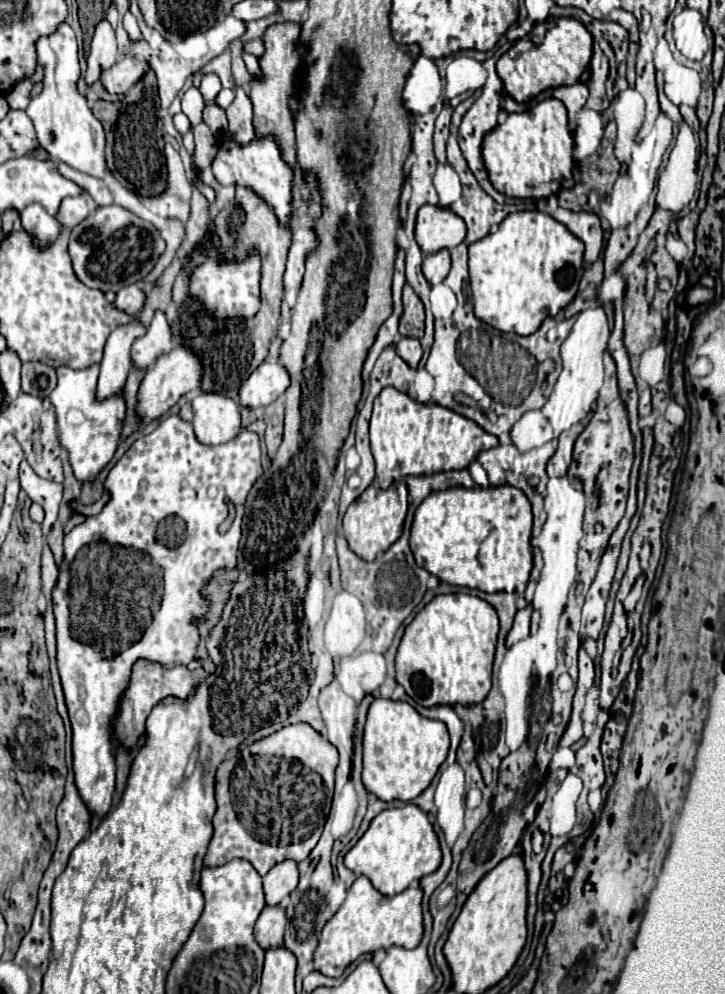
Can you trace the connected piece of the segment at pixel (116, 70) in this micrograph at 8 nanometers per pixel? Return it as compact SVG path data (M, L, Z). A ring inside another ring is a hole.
M125 56L101 74L101 82L111 94L125 94L147 74L147 70L147 62L141 62L133 56Z

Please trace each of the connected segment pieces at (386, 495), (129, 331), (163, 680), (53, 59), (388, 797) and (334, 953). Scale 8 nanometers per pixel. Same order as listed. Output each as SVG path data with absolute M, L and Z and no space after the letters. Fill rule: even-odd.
M397 482L391 484L387 490L381 490L377 486L369 486L345 512L343 516L343 530L345 538L349 542L349 548L363 560L371 562L379 554L387 552L401 536L403 532L403 520L407 514L407 492L405 484ZM403 490L403 496L401 496Z
M133 320L127 326L119 326L111 332L105 344L105 354L101 360L101 374L99 374L99 384L97 384L97 400L107 400L117 396L127 380L131 358L129 350L131 344L145 334L145 328L139 320Z
M137 660L131 668L131 678L127 690L119 698L119 706L115 712L113 728L111 728L111 740L117 746L123 746L125 750L137 748L137 740L145 734L145 720L153 706L157 706L163 698L175 696L175 698L191 698L197 690L197 686L207 680L207 672L203 668L199 670L189 670L185 666L175 666L175 668L165 668L159 662L151 660Z
M69 24L59 26L55 34L47 38L39 38L37 42L37 60L45 66L45 88L39 96L35 96L27 114L35 124L39 144L57 160L69 164L71 168L89 174L93 178L105 178L105 130L103 124L93 116L87 106L87 100L77 92L79 80L79 60L77 60L77 40L75 32Z
M375 698L367 712L363 736L363 784L383 802L415 800L433 780L449 750L447 726L423 718L411 704Z
M359 876L353 886L347 890L347 898L337 910L337 914L327 922L321 932L321 942L315 950L313 966L325 976L339 978L345 968L357 960L361 954L375 952L379 948L389 950L391 946L415 948L423 938L423 906L421 906L423 890L419 886L409 886L401 894L383 896L379 894L371 880Z

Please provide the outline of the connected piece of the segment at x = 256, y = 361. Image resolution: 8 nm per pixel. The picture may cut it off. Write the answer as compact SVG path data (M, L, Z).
M237 188L235 204L215 216L217 236L221 240L219 254L227 260L243 262L253 252L261 256L261 308L253 318L227 318L219 320L203 308L195 296L187 296L181 304L175 322L171 322L173 338L177 344L189 346L201 360L203 376L201 390L225 394L239 400L239 388L249 378L249 374L267 358L273 336L277 334L281 320L281 300L283 300L283 274L287 260L287 246L291 244L291 234L275 222L275 214L267 210L267 204L251 190Z

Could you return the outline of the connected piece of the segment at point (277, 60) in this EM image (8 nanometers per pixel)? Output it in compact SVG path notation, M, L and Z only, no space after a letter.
M275 24L265 30L265 54L259 60L263 70L261 82L251 82L249 96L253 102L253 126L255 134L279 134L279 146L283 146L283 158L295 166L295 132L291 126L291 110L287 110L287 90L295 86L295 74L299 74L299 26L297 24Z

